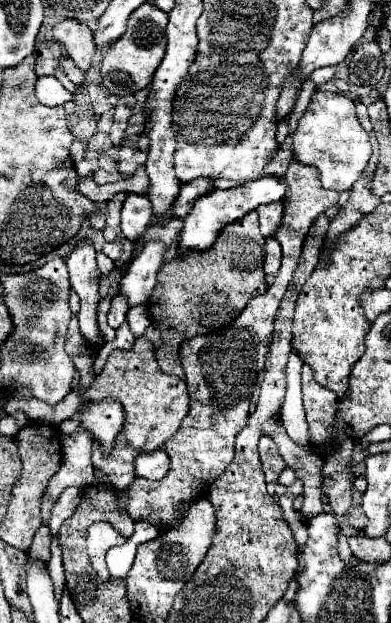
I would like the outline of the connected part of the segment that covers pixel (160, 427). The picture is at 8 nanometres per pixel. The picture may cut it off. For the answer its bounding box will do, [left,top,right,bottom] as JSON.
[71,335,189,489]

